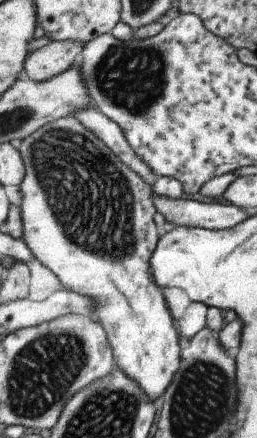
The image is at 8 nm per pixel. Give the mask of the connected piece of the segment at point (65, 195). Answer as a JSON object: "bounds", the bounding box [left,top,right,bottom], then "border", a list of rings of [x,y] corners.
{"bounds":[17,117,184,400],"border":[[[65,117],[41,127],[24,141],[18,143],[17,146],[27,169],[21,185],[21,192],[23,193],[21,218],[25,244],[41,264],[44,264],[44,266],[58,276],[63,289],[89,297],[97,305],[97,309],[93,311],[95,316],[92,316],[92,320],[99,322],[105,329],[115,360],[117,361],[116,366],[124,369],[133,380],[136,380],[141,385],[141,388],[145,390],[151,399],[156,400],[175,381],[175,376],[181,368],[181,353],[184,350],[184,345],[182,344],[180,332],[174,326],[172,314],[170,314],[168,304],[166,304],[164,294],[162,294],[162,288],[157,284],[153,274],[151,259],[154,252],[157,252],[160,240],[158,237],[158,226],[154,222],[154,216],[156,216],[158,210],[153,202],[153,189],[133,169],[124,164],[121,158],[100,137],[96,136],[94,132],[91,132],[80,120],[76,120],[74,117]]]}

